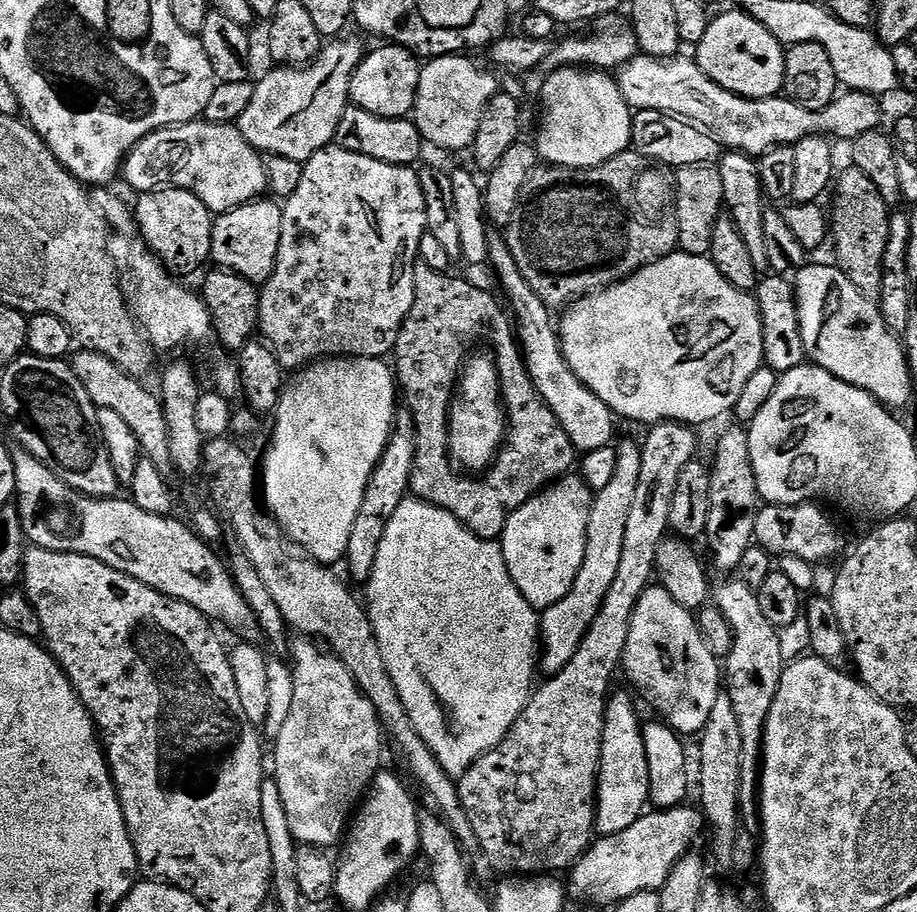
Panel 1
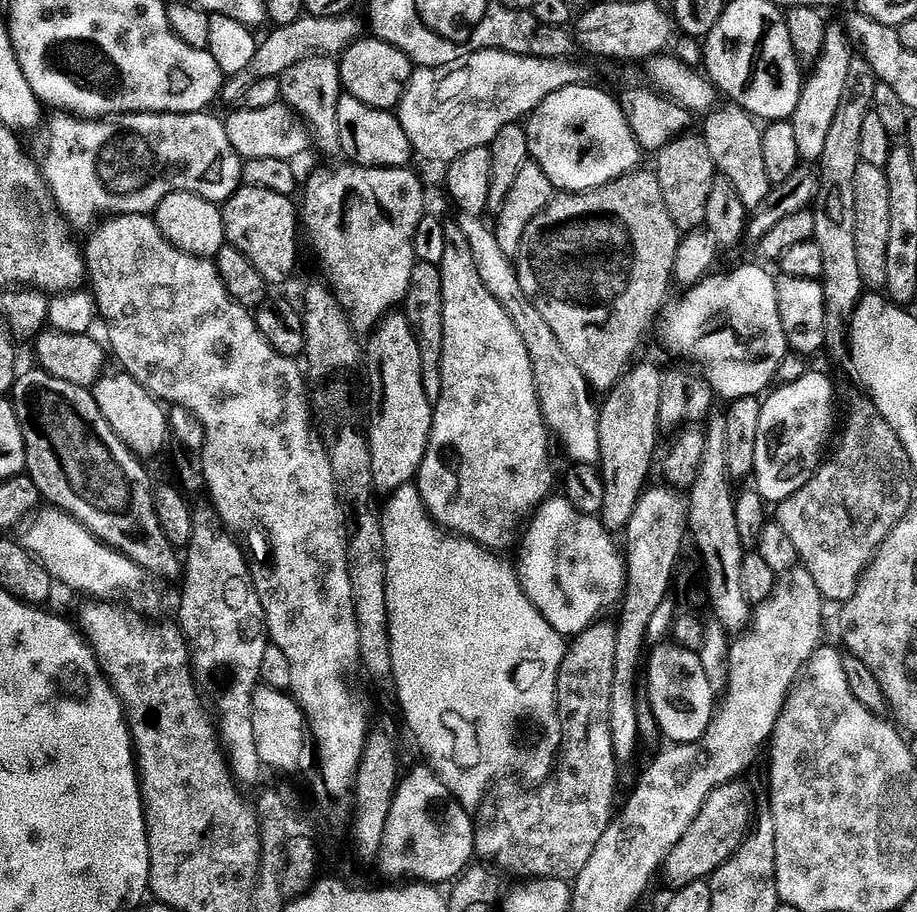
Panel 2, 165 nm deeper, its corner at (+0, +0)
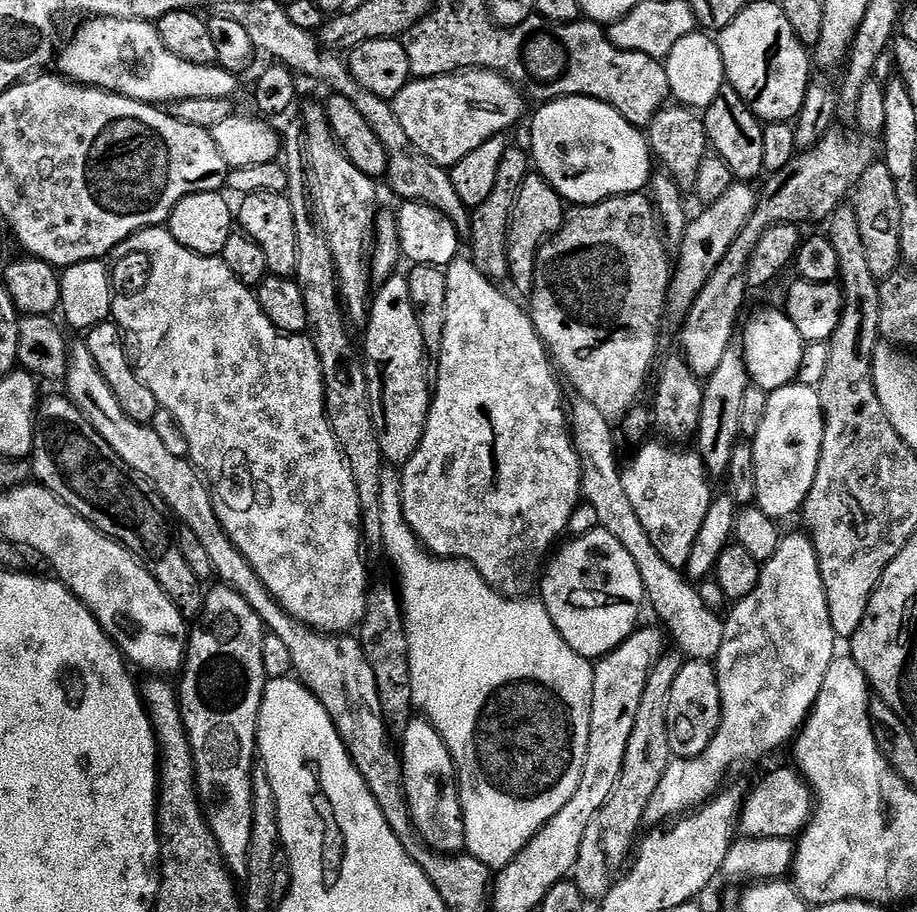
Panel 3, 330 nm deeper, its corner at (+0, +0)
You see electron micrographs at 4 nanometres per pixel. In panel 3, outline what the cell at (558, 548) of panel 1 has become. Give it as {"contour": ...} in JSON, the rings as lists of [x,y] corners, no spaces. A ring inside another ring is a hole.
{"contour":[[[596,528],[590,534],[567,542],[569,544],[561,543],[547,561],[538,584],[538,596],[558,634],[562,634],[578,654],[595,662],[637,631],[641,623],[640,607],[646,604],[642,574],[638,574],[630,550],[605,528]]]}

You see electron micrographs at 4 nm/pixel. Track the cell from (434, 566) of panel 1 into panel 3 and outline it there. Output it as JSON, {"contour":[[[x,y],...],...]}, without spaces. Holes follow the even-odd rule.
{"contour":[[[392,466],[385,467],[382,478],[382,502],[380,503],[380,509],[382,510],[382,552],[392,559],[392,564],[396,567],[396,576],[400,579],[398,583],[398,591],[400,593],[400,603],[404,609],[404,625],[406,626],[406,634],[408,635],[408,661],[410,662],[410,682],[412,683],[412,702],[417,709],[420,708],[423,715],[428,721],[438,730],[440,737],[446,742],[446,746],[450,750],[452,755],[452,761],[456,763],[456,775],[458,777],[458,783],[460,785],[460,804],[464,811],[464,843],[466,845],[467,855],[478,858],[478,862],[485,864],[490,870],[499,870],[506,867],[514,857],[516,857],[520,851],[528,845],[528,841],[544,827],[548,821],[552,820],[560,813],[562,806],[566,806],[566,802],[570,802],[570,798],[574,798],[574,790],[578,790],[578,782],[580,781],[580,775],[584,769],[584,755],[586,754],[586,746],[590,742],[590,710],[592,709],[592,688],[593,678],[596,673],[593,661],[587,660],[582,654],[578,654],[570,645],[562,638],[562,634],[558,634],[558,630],[554,626],[554,622],[550,618],[550,614],[546,610],[546,606],[543,602],[536,598],[509,598],[504,595],[503,592],[496,591],[486,583],[482,578],[480,571],[467,560],[445,560],[442,556],[434,556],[427,548],[421,544],[420,539],[410,530],[410,526],[406,522],[404,517],[404,511],[402,510],[402,494],[400,493],[400,478],[397,469]]]}

